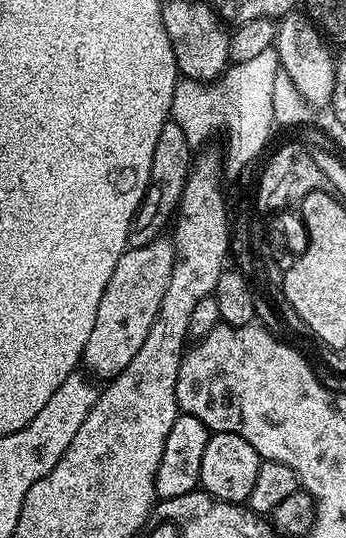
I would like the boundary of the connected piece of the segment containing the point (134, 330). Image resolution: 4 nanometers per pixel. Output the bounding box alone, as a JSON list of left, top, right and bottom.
[83,238,174,377]

